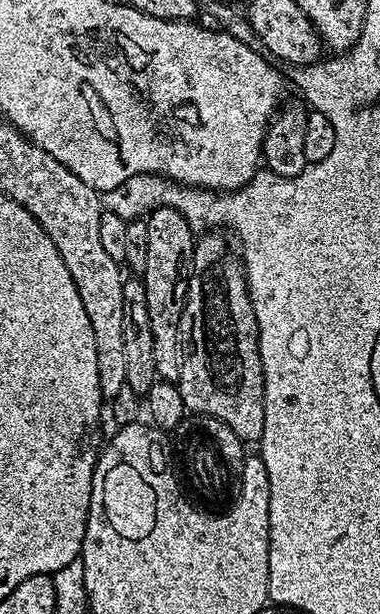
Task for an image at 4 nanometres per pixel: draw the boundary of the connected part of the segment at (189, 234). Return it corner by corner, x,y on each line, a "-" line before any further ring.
158,207
153,213
147,214
148,230
146,231
146,267
142,274
142,280
146,287
146,307
150,311
150,331
154,331
154,367
156,368
157,378
161,381
179,382
180,372
182,371
182,351
180,350
180,324
182,323
182,315
184,314
184,304
186,303
186,295
188,294
188,281
192,278
192,256
194,255
194,247
197,238
194,236
194,230
190,227
190,223
178,211
174,211
174,207

